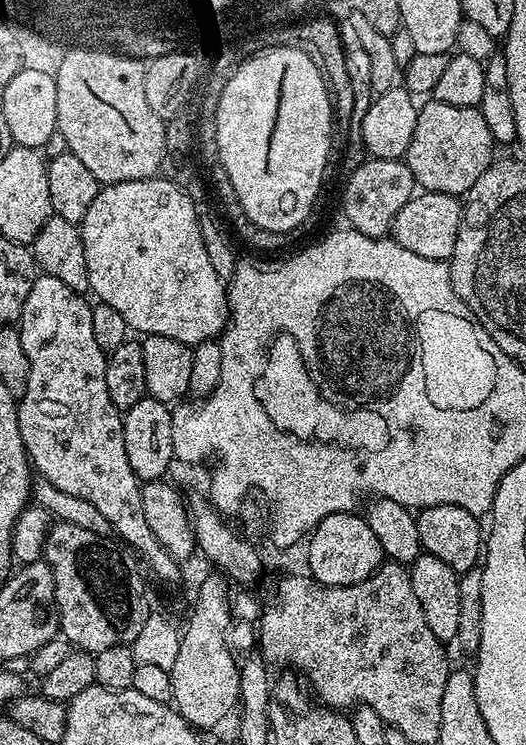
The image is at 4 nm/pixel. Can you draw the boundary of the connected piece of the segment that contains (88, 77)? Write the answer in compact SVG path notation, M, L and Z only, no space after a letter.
M73 46L55 74L57 129L66 138L67 151L79 158L102 186L150 180L160 172L166 121L146 102L144 69L141 61L120 56L115 50Z

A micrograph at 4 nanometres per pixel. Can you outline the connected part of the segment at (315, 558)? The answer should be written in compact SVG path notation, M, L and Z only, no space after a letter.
M349 510L324 516L307 537L307 571L317 584L326 588L350 586L354 582L370 578L380 569L380 565L385 563L386 557L378 534L370 530L363 515L355 516L356 514L355 511Z

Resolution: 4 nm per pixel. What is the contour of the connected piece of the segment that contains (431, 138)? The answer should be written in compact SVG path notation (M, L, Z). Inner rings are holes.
M433 99L424 103L419 105L414 138L406 157L410 174L425 192L463 197L494 163L490 126L486 126L486 118L482 118L479 108L446 106L446 102Z

